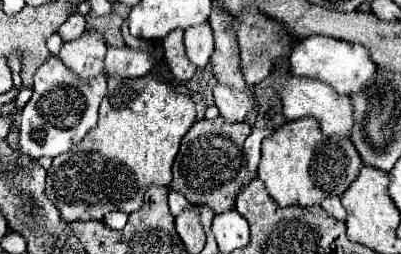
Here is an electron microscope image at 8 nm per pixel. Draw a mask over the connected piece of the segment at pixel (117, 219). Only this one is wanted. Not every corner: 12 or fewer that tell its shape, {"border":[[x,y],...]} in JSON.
{"border":[[112,211],[104,217],[110,229],[124,229],[126,213]]}

